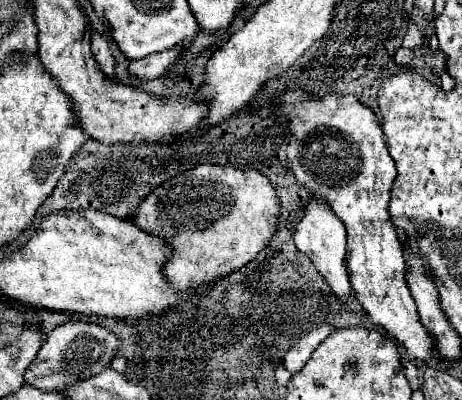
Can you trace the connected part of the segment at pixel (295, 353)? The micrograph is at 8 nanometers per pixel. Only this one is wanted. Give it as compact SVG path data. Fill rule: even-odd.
M320 324L316 330L308 332L306 336L302 336L286 354L284 354L284 366L288 366L290 372L298 372L306 360L310 358L310 354L316 350L316 346L332 332L336 330L334 324Z

